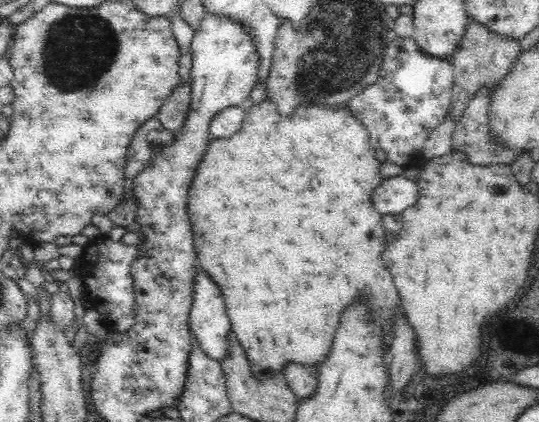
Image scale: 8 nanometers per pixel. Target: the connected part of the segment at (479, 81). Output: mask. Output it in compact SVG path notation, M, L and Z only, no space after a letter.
M469 17L466 23L465 34L458 49L447 58L454 70L452 105L448 115L458 119L463 114L465 106L469 104L470 100L473 100L473 96L475 96L479 88L490 86L494 90L497 82L501 82L510 68L513 68L516 58L521 53L522 48L517 38L497 34L495 30L480 22L479 19Z

